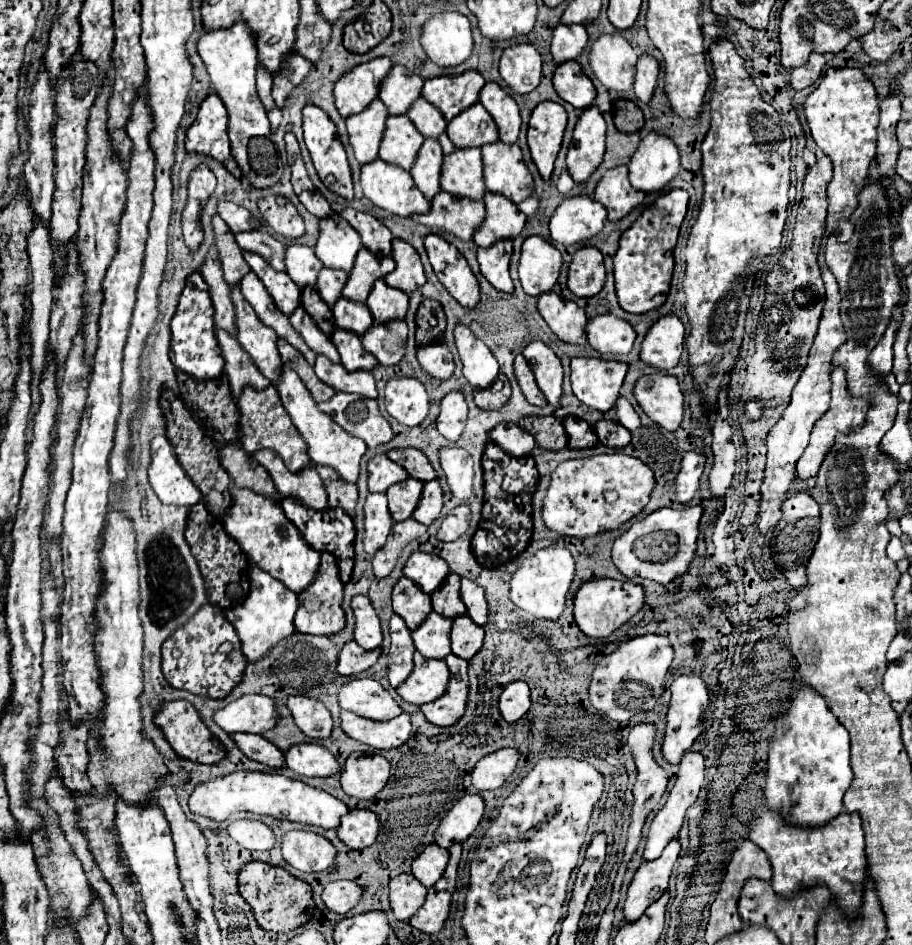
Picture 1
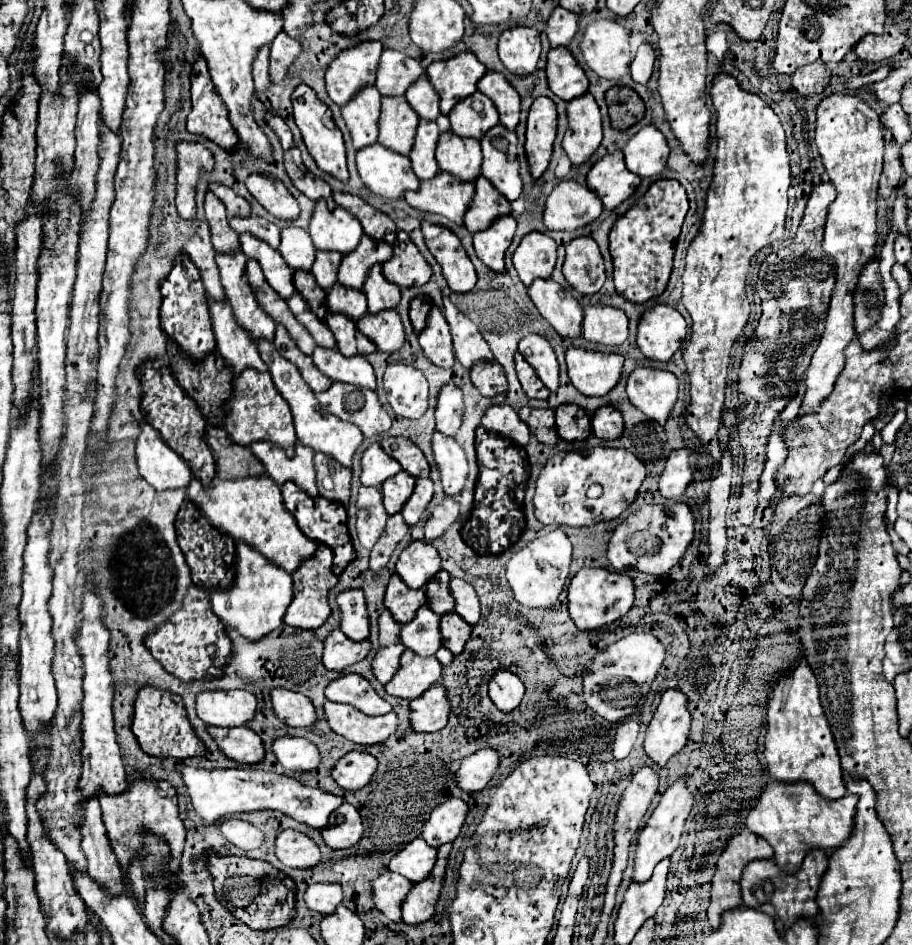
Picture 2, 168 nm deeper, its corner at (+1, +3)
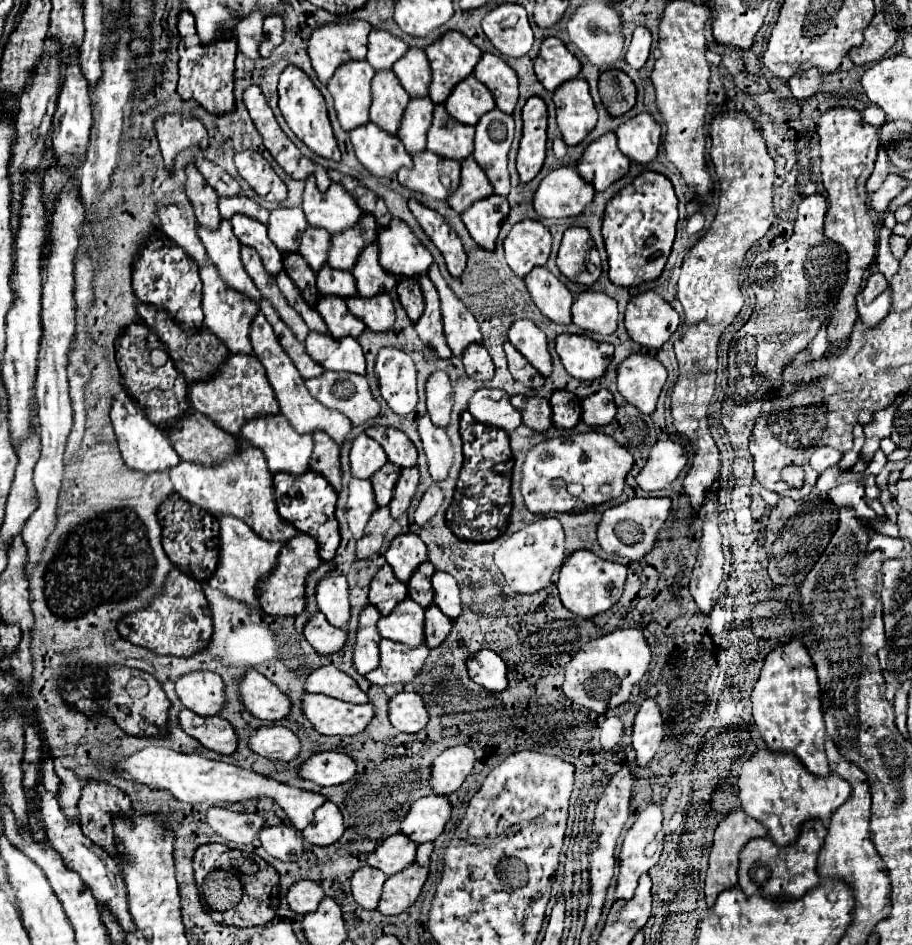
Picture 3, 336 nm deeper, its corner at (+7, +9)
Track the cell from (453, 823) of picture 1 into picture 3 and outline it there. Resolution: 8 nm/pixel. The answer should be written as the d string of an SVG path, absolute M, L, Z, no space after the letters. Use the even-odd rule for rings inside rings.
M425 795L411 803L409 813L401 821L401 833L407 835L417 845L435 841L441 835L449 817L451 805L447 797Z

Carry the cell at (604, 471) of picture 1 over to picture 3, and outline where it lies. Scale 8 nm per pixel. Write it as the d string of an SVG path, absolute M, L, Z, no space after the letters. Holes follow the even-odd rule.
M577 433L563 441L557 437L545 439L533 445L527 453L523 463L521 493L531 513L581 513L605 503L609 497L619 497L625 485L625 475L631 471L631 467L633 455L605 433ZM569 483L581 483L583 493L577 497L571 495L567 491ZM603 485L611 487L609 495L601 493Z

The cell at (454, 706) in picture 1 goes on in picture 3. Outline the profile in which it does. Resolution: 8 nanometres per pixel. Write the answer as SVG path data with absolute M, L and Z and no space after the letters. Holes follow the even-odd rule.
M407 691L393 695L389 699L389 721L403 733L417 733L423 729L429 721L429 715L421 695Z

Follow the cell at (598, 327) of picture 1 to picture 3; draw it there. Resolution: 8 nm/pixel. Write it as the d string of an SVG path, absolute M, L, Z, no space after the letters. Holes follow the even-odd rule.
M587 289L573 301L573 323L585 331L611 335L617 329L617 301Z

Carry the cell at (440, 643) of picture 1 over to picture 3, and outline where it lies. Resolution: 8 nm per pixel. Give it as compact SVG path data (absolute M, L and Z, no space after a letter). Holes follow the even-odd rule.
M411 599L401 601L393 613L381 617L377 621L377 631L385 639L393 639L405 645L415 647L417 643L423 643L423 619L425 609Z

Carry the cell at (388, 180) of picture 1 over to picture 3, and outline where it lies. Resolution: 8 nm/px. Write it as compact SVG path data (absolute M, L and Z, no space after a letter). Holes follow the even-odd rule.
M365 123L349 131L357 159L375 175L391 177L401 167L411 167L411 155L405 151L401 139L379 129L375 123Z

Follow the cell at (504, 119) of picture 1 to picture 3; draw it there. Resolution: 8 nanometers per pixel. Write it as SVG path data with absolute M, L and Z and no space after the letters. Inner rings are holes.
M483 53L479 63L475 65L473 75L489 87L501 111L513 113L517 97L519 97L517 75L501 57L493 53Z

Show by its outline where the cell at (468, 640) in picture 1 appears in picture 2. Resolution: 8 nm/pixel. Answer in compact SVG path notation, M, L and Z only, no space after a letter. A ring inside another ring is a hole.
M447 613L441 617L441 635L443 635L443 647L447 647L451 653L459 655L465 647L465 643L471 637L471 625L463 621L457 613Z

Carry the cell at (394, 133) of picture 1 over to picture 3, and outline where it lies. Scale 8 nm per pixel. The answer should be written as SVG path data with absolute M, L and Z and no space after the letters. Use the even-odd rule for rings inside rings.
M377 71L371 81L371 89L373 89L373 103L369 119L381 129L397 133L403 111L409 103L407 91L401 87L393 71Z

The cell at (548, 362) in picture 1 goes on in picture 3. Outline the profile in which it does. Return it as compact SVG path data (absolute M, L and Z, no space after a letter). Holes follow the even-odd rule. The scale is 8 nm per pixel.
M517 319L509 327L509 341L513 347L543 375L551 375L551 355L547 349L545 333L531 319Z

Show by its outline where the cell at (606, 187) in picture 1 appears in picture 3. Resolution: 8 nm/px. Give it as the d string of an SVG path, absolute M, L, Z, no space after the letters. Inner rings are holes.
M605 133L585 149L577 169L597 191L605 191L629 171L629 157L619 151L615 133Z

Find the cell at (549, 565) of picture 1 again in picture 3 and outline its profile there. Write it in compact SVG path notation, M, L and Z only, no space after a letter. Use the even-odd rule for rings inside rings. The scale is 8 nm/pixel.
M545 517L537 523L523 527L521 531L513 533L497 551L495 551L495 565L507 579L507 585L515 593L537 593L551 581L551 575L557 567L565 561L565 535L559 519Z

